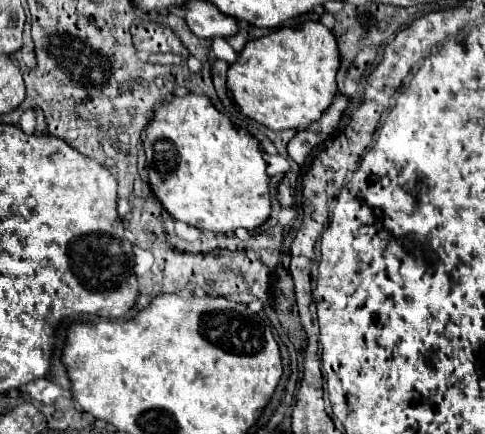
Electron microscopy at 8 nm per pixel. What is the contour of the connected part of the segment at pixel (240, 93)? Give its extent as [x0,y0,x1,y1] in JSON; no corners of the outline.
[227,21,341,131]

